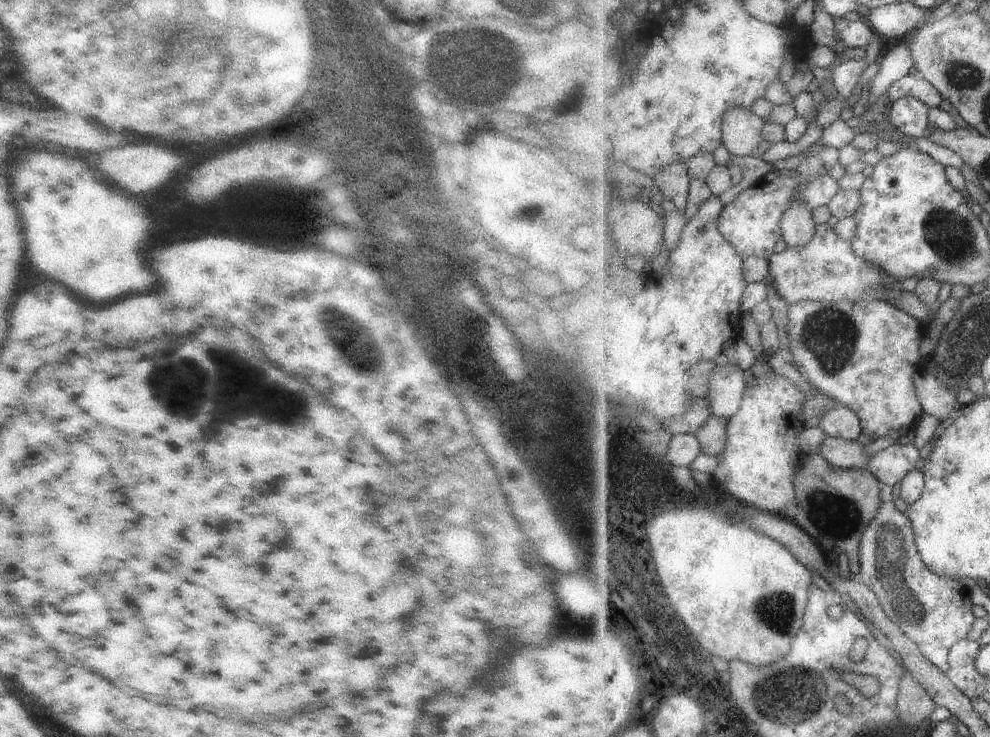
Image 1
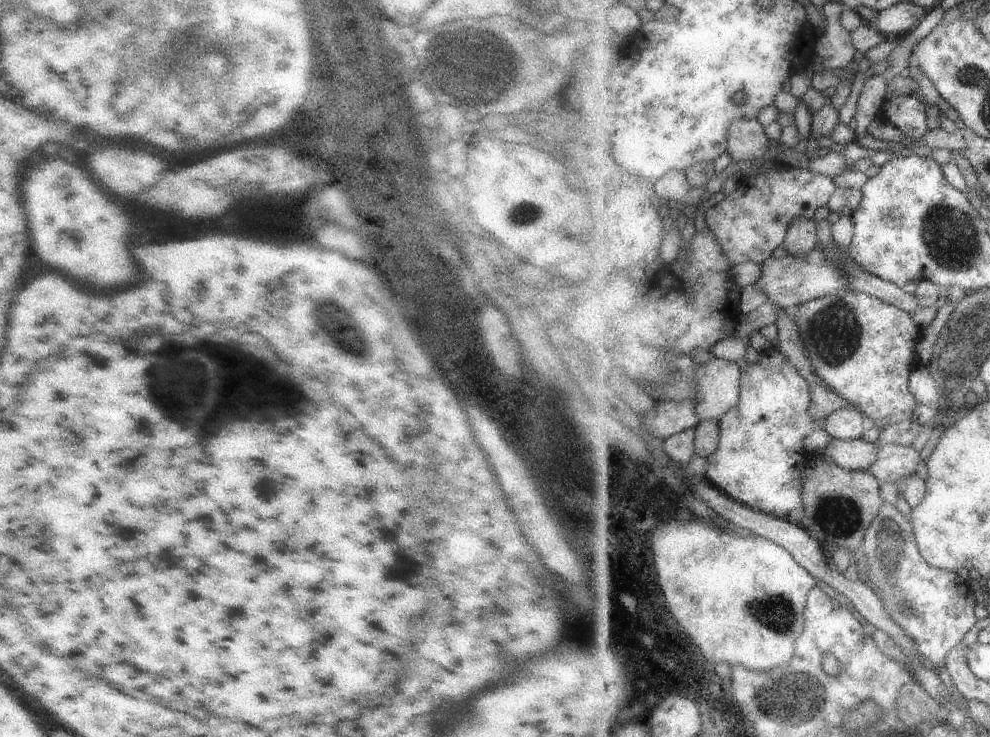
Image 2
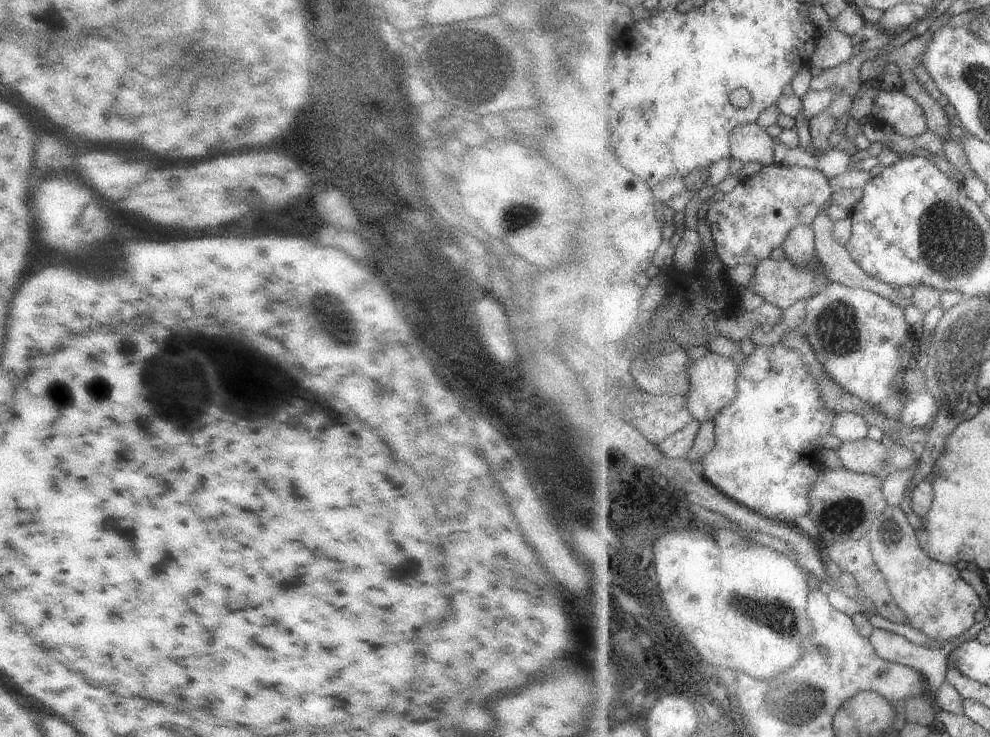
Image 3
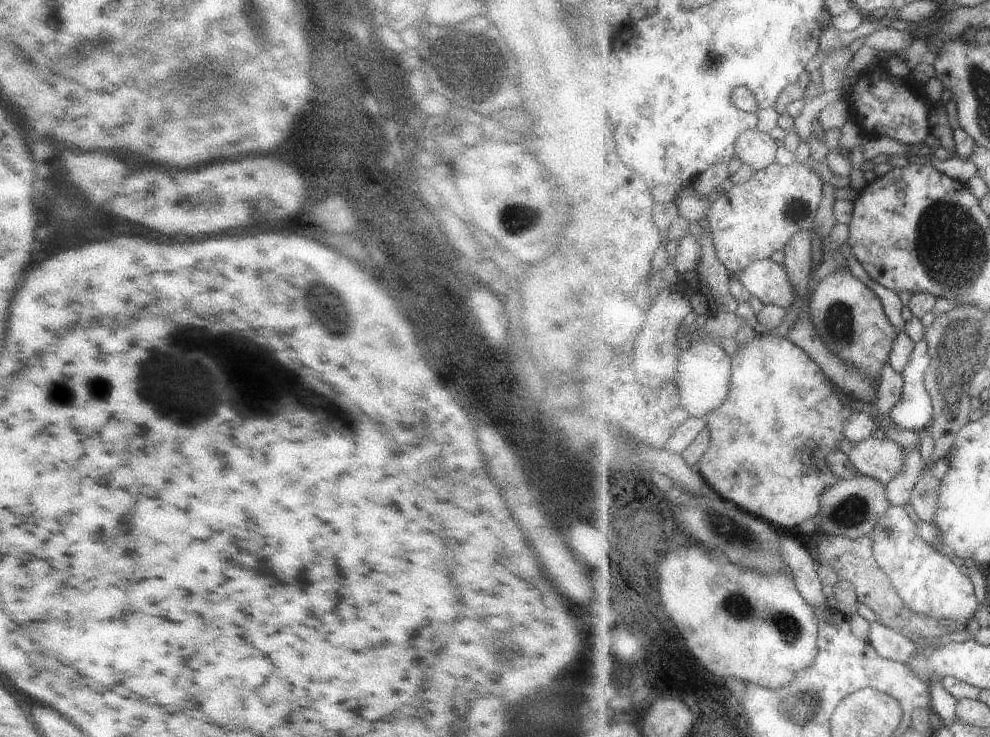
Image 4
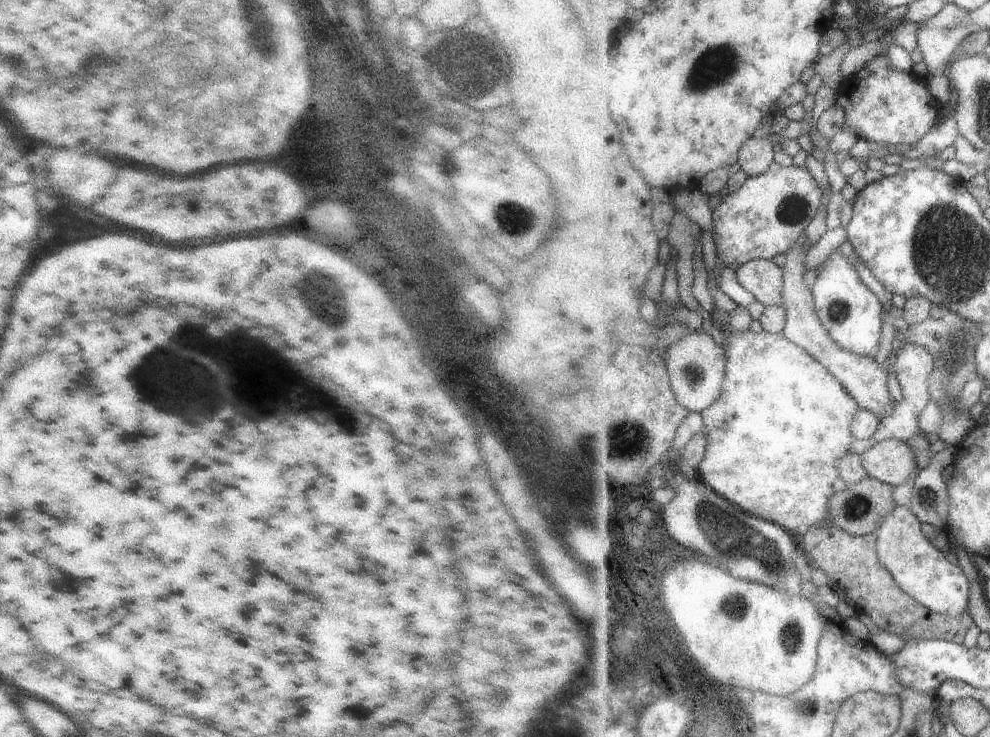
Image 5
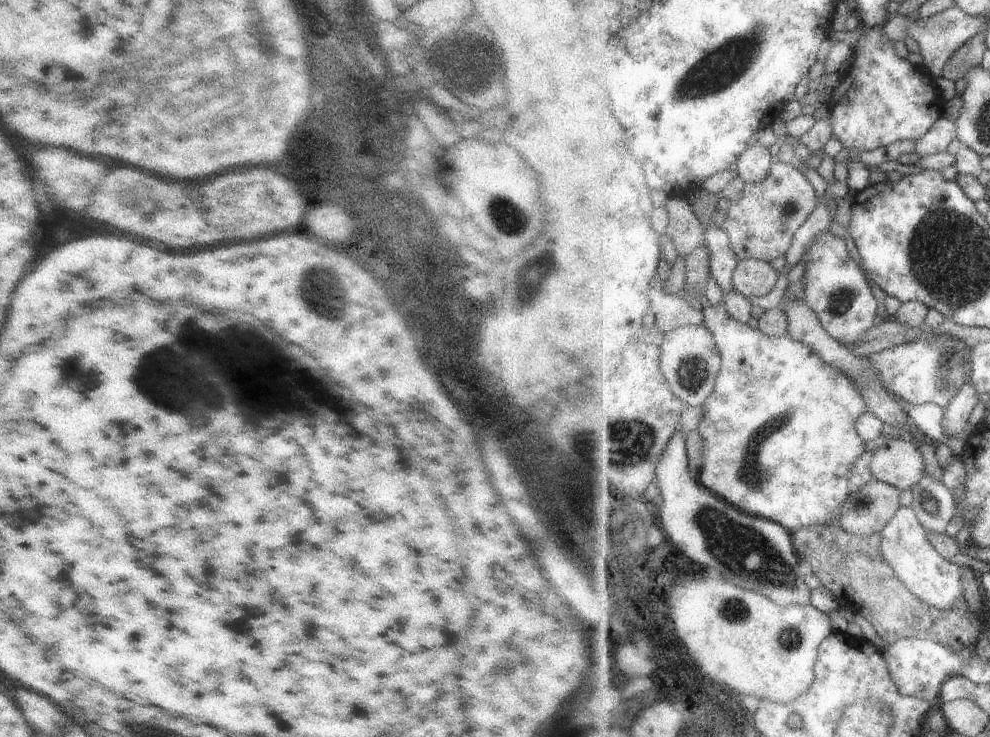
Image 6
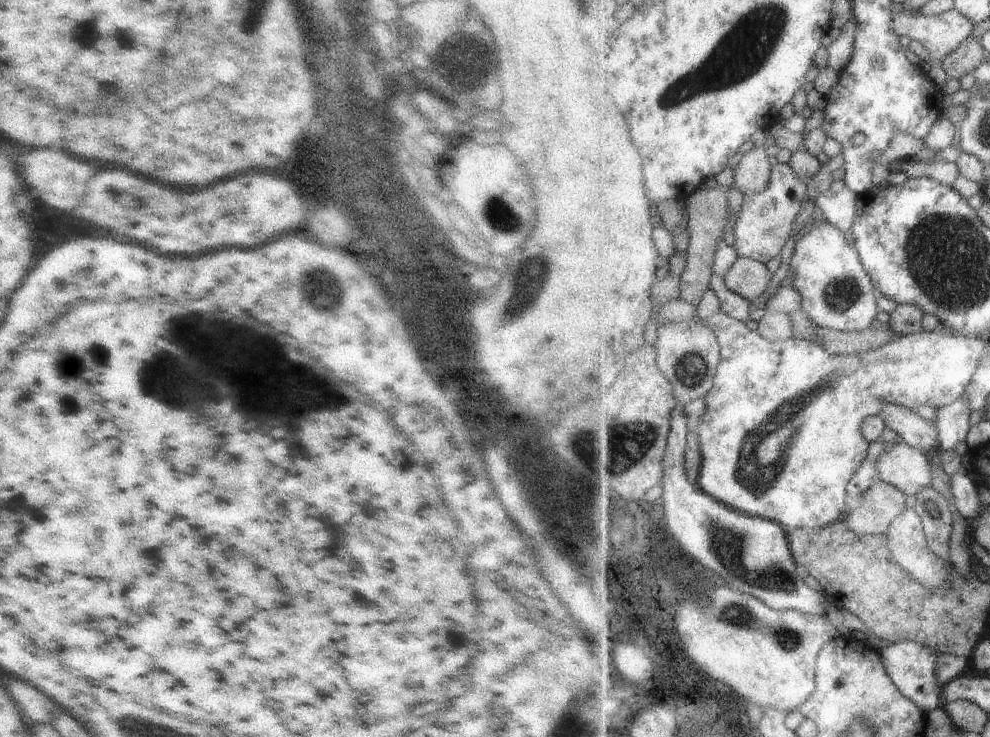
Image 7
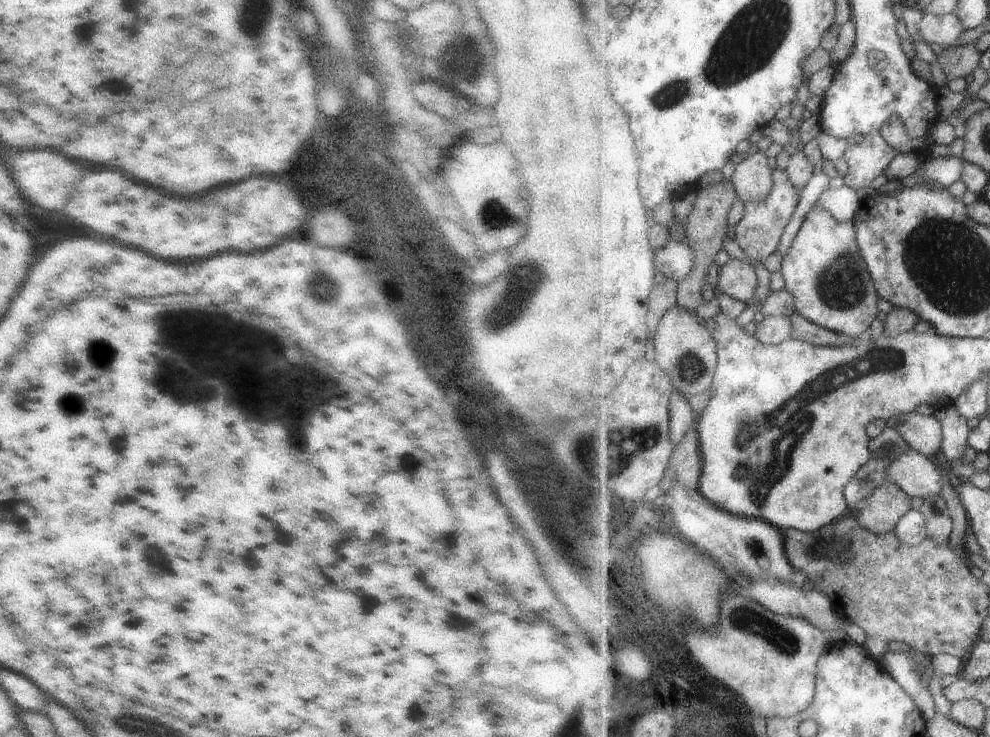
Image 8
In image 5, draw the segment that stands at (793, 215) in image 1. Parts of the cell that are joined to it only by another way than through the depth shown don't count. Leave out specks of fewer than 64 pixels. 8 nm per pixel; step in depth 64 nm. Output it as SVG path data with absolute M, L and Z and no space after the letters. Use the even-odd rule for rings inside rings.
M799 240L788 250L786 263L784 264L784 287L782 292L782 304L787 311L786 327L784 335L795 344L802 346L809 351L818 361L827 367L827 370L835 375L841 382L841 386L850 392L859 402L862 409L875 412L875 415L885 419L895 410L895 400L889 394L887 388L887 373L881 369L873 358L861 358L855 356L847 350L839 350L837 343L830 337L829 331L822 325L821 319L814 307L814 298L811 294L811 286L804 282L805 273L805 254L801 250L803 244Z

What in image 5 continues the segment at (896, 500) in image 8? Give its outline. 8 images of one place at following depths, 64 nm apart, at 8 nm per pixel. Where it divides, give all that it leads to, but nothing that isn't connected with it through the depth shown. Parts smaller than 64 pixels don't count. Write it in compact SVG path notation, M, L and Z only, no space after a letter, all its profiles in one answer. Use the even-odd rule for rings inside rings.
M871 477L863 478L855 484L847 484L832 498L835 498L835 514L831 514L833 526L839 526L841 530L855 536L875 532L883 524L883 518L897 508L893 500L893 486Z

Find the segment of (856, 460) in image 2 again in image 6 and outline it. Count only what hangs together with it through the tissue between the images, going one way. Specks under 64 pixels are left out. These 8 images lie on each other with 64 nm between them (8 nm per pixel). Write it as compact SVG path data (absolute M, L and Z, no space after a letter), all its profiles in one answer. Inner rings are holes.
M891 439L873 452L869 468L874 479L911 492L926 474L925 462L913 441Z

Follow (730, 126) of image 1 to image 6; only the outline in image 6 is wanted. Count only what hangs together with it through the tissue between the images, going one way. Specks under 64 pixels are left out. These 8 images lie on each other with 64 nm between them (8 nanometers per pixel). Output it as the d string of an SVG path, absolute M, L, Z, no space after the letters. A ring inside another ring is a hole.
M756 143L743 150L737 162L736 174L745 182L761 182L769 176L769 170L774 164L774 156L769 152L768 146Z

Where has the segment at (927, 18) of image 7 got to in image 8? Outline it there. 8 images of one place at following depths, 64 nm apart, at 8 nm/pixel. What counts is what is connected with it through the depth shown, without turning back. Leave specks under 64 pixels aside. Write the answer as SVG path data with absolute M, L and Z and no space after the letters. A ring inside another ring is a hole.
M927 13L919 22L919 34L938 54L951 50L967 29L957 13Z

